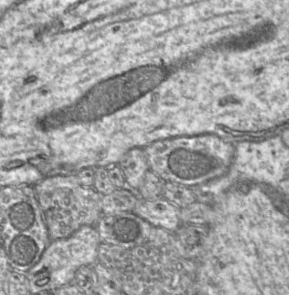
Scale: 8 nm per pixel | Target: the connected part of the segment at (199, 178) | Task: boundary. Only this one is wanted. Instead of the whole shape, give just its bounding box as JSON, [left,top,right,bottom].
[144,134,235,187]

